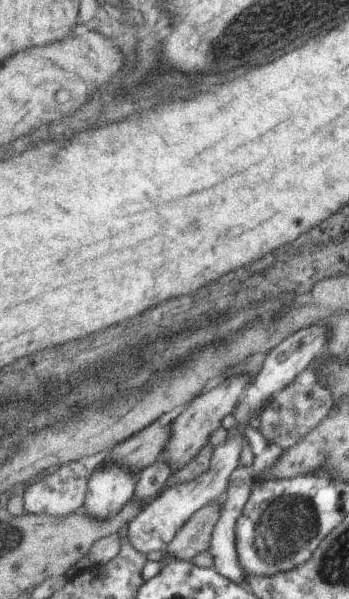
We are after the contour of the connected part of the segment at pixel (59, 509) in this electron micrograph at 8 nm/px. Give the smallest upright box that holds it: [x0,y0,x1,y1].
[24,461,93,516]

